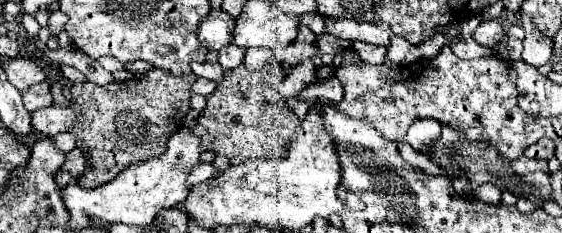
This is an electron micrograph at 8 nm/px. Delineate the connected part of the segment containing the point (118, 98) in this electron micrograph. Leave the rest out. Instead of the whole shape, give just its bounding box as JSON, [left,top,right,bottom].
[68,68,196,188]

